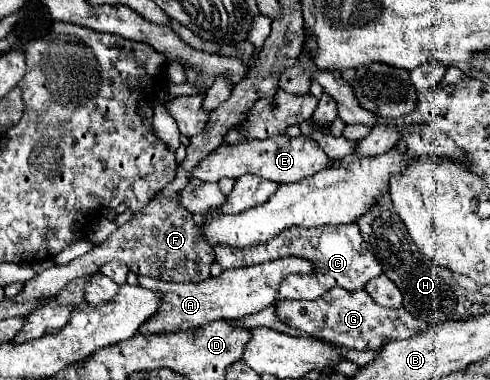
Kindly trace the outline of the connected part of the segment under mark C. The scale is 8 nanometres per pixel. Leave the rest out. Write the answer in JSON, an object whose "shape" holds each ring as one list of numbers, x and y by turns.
{"shape":[[356,222,342,224,342,226,320,226,320,228,288,228,288,232,282,232,280,236,274,236,272,240,268,240,268,244,258,244,256,248,220,248,220,244,216,244,214,252,216,252,216,262,224,270,278,260,284,256,298,256,298,258,310,260,314,264,312,274,308,276,292,274,280,282,278,294,284,300,298,300,298,298,316,300,334,286,340,286,346,290,362,290,368,280,382,274,380,264,366,250,366,244,360,236]]}

